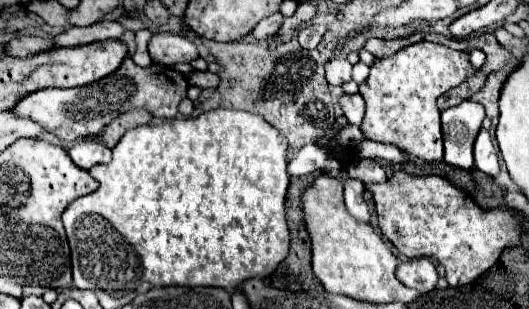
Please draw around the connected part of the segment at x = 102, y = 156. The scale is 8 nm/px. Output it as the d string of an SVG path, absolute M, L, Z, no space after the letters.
M81 140L81 142L71 146L69 156L79 168L89 170L95 164L107 164L111 160L111 150L107 146L103 146L103 144L99 144L99 142Z

